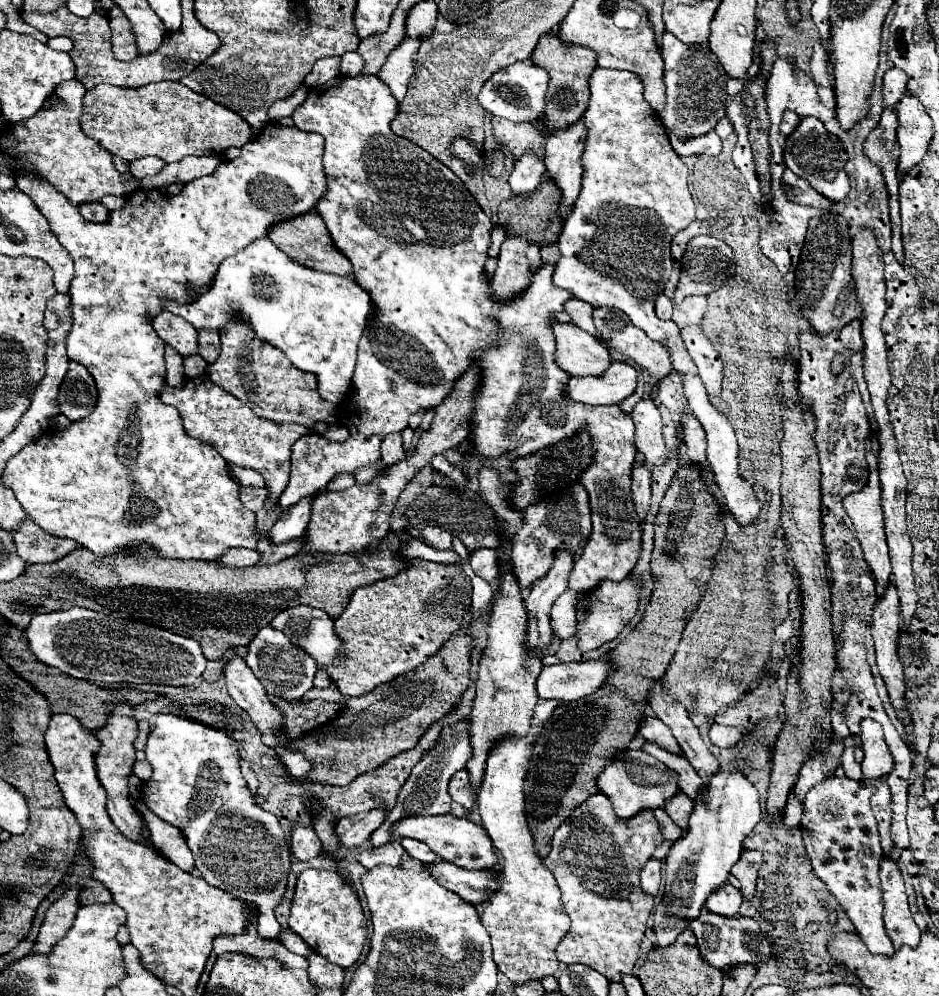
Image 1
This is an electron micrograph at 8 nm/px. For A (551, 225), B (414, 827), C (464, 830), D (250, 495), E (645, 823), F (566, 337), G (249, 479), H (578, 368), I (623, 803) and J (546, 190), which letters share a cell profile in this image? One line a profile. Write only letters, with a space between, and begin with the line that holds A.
A J
B C
D
E
F H
G
I

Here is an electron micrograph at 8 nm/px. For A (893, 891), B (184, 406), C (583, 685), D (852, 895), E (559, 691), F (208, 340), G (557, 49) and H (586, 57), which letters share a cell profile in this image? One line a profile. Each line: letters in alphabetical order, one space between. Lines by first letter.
A
B
C E
D
F
G H

